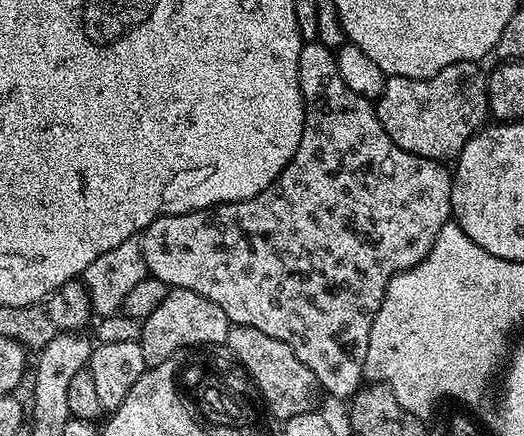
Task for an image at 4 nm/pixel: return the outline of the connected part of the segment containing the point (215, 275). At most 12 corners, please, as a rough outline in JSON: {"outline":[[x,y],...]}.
{"outline":[[303,43],[306,121],[260,194],[140,234],[147,273],[364,384],[386,287],[451,223]]}

